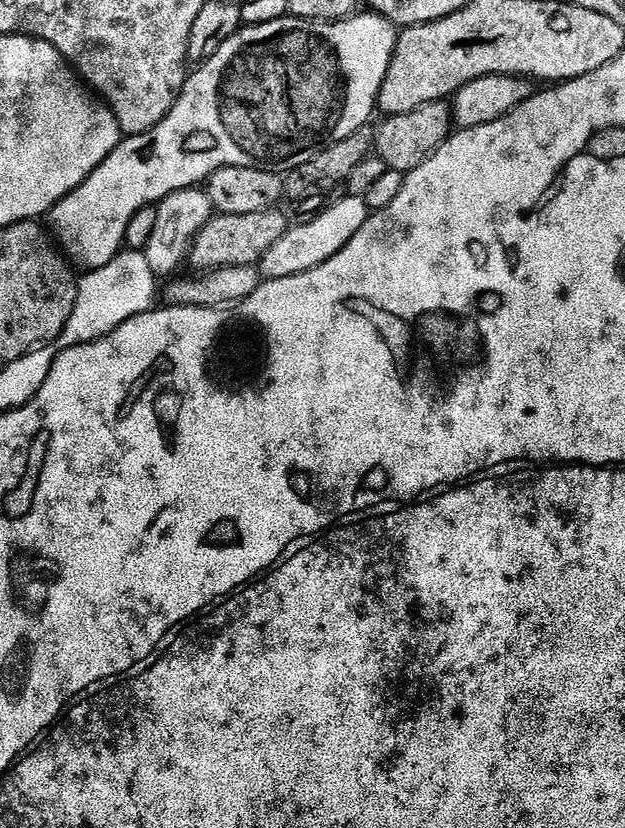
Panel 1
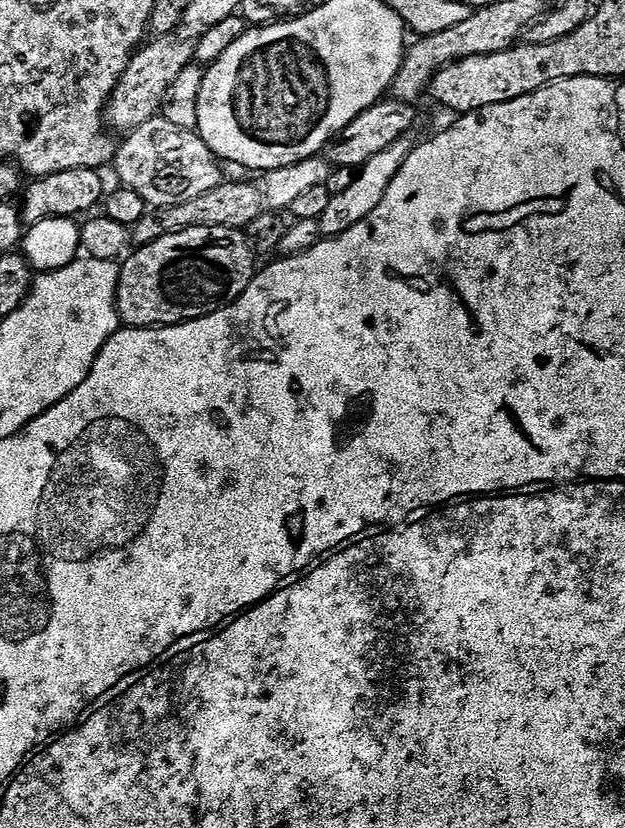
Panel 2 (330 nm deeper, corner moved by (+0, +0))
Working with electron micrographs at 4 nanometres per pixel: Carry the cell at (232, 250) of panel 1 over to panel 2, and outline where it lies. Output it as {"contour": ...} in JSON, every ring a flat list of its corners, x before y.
{"contour":[[226,226,187,228,151,240,135,250,136,253,133,251,123,261,116,291,120,319,130,328,159,328,169,324,185,324,188,320,197,320,214,314,219,308,234,303,246,290,246,286,250,286,258,271,257,253,254,251,253,242,239,228]]}

